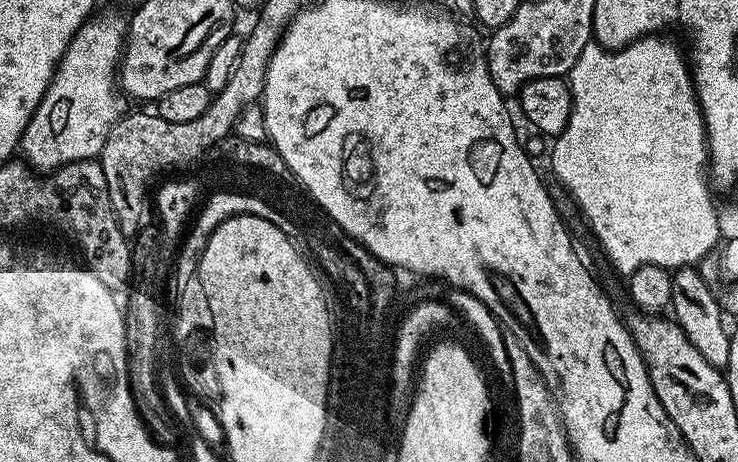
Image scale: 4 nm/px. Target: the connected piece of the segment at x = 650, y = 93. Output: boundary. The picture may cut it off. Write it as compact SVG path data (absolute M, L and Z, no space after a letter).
M653 34L650 36L641 36L639 40L635 40L632 44L626 44L622 48L615 50L609 50L599 42L589 42L585 48L581 48L578 58L574 62L571 72L568 73L566 79L568 81L568 87L572 90L572 113L570 114L570 122L566 126L566 130L562 130L562 134L555 137L553 146L550 148L550 156L552 152L552 172L557 176L559 187L563 188L569 196L572 197L573 204L576 205L579 215L584 215L586 223L592 227L592 232L596 235L596 240L600 243L600 248L604 251L604 256L617 268L618 271L624 272L623 274L630 274L634 270L638 270L642 266L647 264L653 264L654 266L662 266L669 270L677 270L685 266L696 266L699 265L699 260L715 246L716 243L719 245L720 240L720 220L716 217L716 208L712 205L712 192L713 189L710 187L710 169L708 166L708 128L704 124L704 114L700 110L700 102L696 99L696 86L692 82L692 73L690 71L689 61L686 59L686 52L679 48L672 40L667 40L667 35L664 34Z

